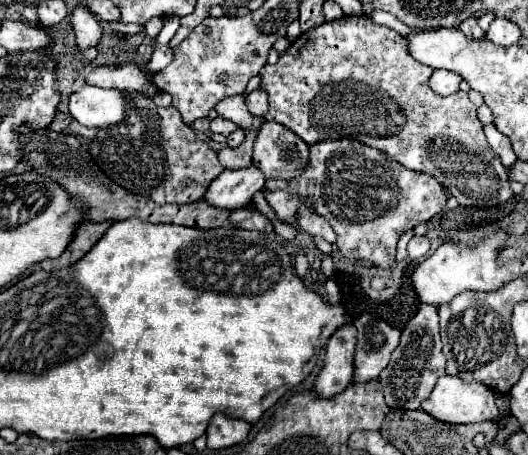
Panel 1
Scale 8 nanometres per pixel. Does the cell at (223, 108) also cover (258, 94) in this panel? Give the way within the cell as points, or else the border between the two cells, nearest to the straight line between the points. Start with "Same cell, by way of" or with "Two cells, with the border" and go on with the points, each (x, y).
Two cells, with the border (245, 97), (247, 107), (249, 108), (249, 111), (253, 113), (253, 115), (265, 116)

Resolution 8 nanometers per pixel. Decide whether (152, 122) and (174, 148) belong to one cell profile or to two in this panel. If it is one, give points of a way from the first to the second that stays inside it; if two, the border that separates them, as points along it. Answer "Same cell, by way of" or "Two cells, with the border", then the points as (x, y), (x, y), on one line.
Same cell, by way of (160, 140)

